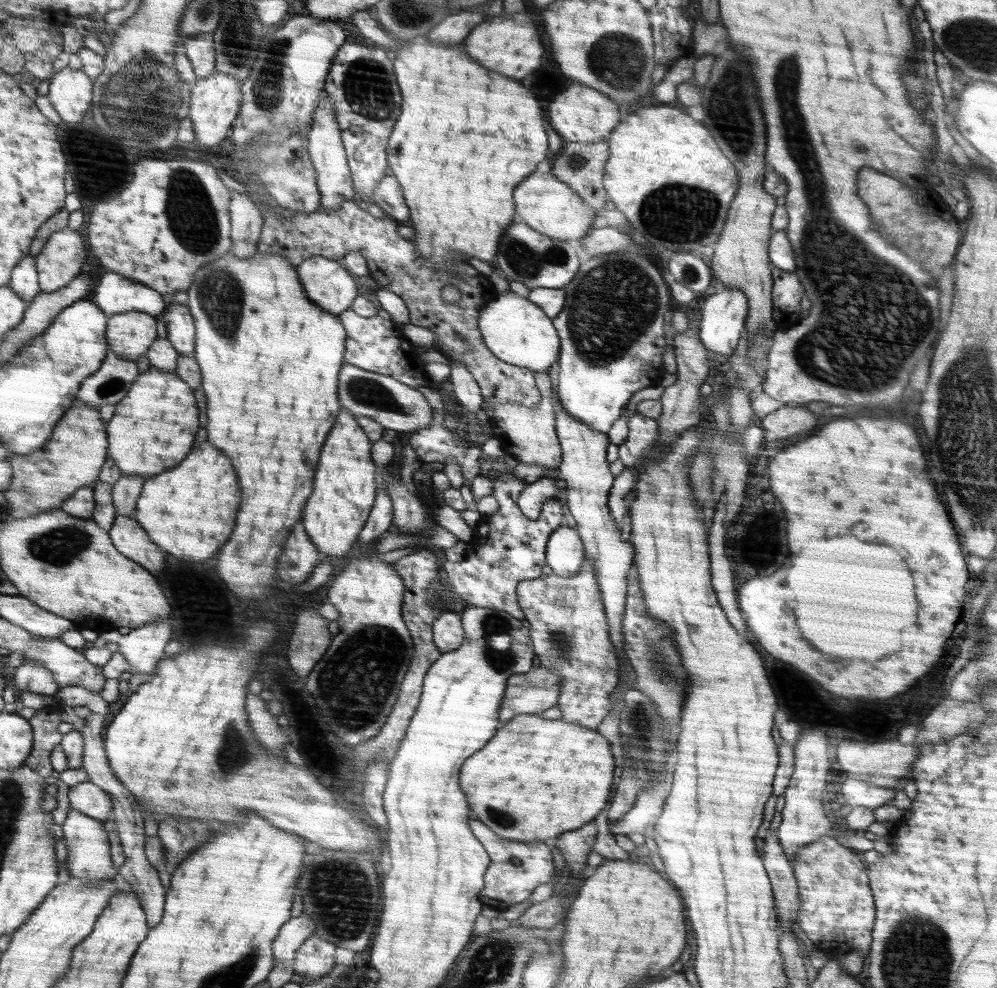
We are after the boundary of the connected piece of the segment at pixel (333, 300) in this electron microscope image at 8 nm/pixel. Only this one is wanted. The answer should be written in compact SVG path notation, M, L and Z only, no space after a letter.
M314 256L304 260L296 269L307 297L326 312L339 316L360 294L359 286L340 259Z

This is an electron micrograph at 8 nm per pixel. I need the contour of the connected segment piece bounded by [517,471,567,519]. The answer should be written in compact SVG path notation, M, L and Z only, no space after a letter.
M556 471L550 473L548 477L542 476L522 489L517 505L524 516L531 519L538 518L545 502L552 498L561 497L566 485L566 481L560 478Z

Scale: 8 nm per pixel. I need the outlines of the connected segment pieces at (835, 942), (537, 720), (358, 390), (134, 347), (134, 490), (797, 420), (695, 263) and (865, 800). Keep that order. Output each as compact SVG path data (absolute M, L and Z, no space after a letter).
M826 835L803 846L793 860L793 868L801 898L797 922L813 944L825 950L829 958L852 950L868 956L874 942L875 897L868 886L864 862L854 850L840 846L836 836Z
M540 714L515 716L499 730L496 732L496 740L492 740L484 752L478 752L472 756L472 760L468 760L468 764L464 764L464 772L460 772L459 778L459 788L468 792L468 802L470 796L474 800L474 814L478 814L478 820L492 828L492 832L504 836L506 840L550 842L550 838L558 838L568 830L576 830L588 824L606 806L616 762L608 740L604 740L604 736L600 736L596 730L564 722L563 719L542 720Z
M344 364L340 371L340 392L346 410L356 416L368 416L386 429L412 433L430 426L434 419L434 408L418 389L407 386L395 377L370 372L354 364Z
M141 310L107 315L107 343L116 356L137 362L156 340L154 316Z
M121 475L111 490L113 505L116 507L116 515L133 518L138 506L139 496L142 494L143 484L143 476Z
M783 405L776 412L765 416L761 422L767 435L774 432L780 438L788 438L792 434L798 434L802 430L810 430L816 424L816 416L803 405Z
M680 252L680 254L674 254L668 262L668 268L668 272L674 276L673 279L676 282L697 294L706 290L708 284L712 282L710 268L702 262L701 258L696 258L694 253Z
M846 780L842 784L841 793L845 802L852 806L852 808L864 807L876 809L894 799L896 790L891 788L884 788L883 786L876 786L863 780Z

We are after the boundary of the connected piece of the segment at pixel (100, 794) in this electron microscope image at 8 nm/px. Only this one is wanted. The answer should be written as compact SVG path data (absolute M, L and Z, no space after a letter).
M90 781L70 787L68 800L69 808L101 821L110 819L114 812L114 804L111 803L108 793Z

